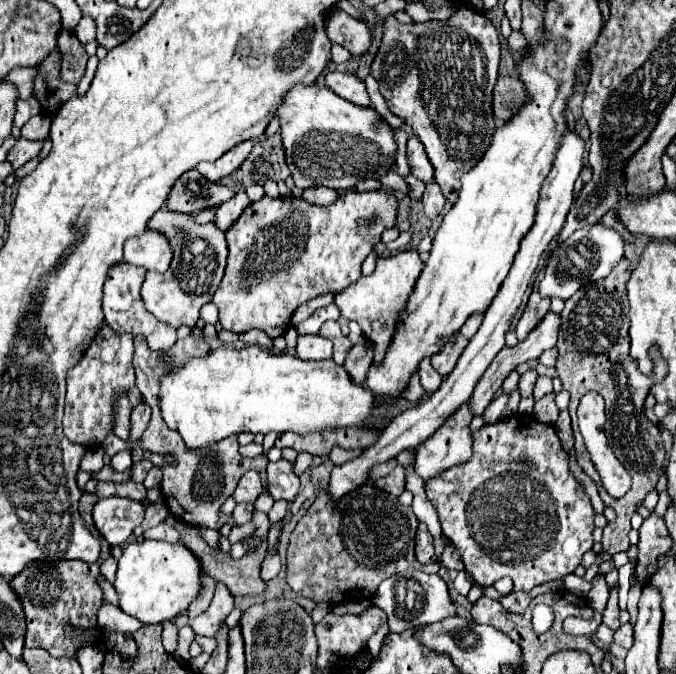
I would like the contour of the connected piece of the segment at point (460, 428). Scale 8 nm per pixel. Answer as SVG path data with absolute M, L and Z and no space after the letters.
M467 405L455 411L429 439L417 447L415 473L425 481L433 475L441 475L457 463L465 463L471 457L471 423L473 415Z

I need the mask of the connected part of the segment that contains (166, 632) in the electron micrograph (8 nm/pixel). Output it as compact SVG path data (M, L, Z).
M169 621L163 625L163 647L167 653L173 653L177 649L177 629Z

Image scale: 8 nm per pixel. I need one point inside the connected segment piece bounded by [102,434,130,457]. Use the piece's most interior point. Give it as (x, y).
(112, 445)

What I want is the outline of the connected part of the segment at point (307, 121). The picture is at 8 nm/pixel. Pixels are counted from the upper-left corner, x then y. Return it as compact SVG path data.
M337 71L327 73L325 83L327 87L295 85L277 111L287 165L295 185L299 189L331 187L347 191L355 189L359 181L381 179L387 171L393 171L397 159L395 129L369 107L371 99L365 83L351 73Z

